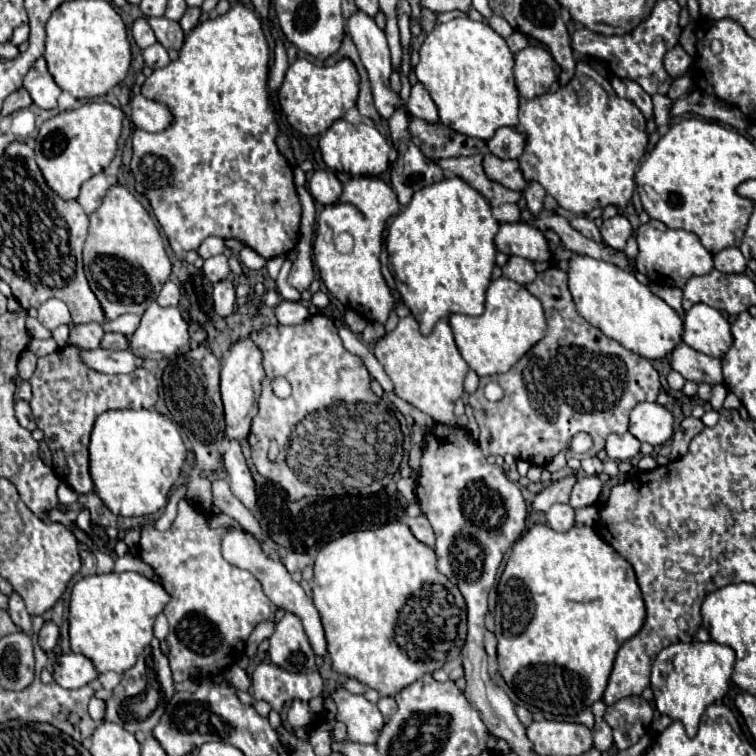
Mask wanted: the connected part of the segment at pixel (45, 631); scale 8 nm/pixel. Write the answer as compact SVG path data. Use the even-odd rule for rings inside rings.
M46 621L44 627L40 629L38 641L40 641L40 647L42 647L46 653L50 653L50 651L56 647L56 643L58 643L58 625L52 623L52 621Z

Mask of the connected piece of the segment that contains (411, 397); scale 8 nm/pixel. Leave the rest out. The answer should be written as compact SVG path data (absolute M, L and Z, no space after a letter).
M412 315L398 321L396 329L386 333L374 345L374 357L384 367L386 375L392 379L394 393L430 415L438 423L454 423L454 403L464 393L462 381L468 371L466 361L462 359L450 325L446 319L440 319L430 335L420 335L418 323Z

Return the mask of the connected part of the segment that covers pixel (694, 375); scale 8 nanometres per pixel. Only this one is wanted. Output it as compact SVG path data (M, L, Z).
M680 343L672 353L670 353L670 367L678 371L684 379L694 381L694 383L722 383L722 367L720 359L708 357L704 353L694 351L686 343Z

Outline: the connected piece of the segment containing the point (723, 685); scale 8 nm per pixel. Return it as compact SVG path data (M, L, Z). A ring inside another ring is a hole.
M708 641L692 643L674 643L662 649L652 665L650 687L654 691L654 705L662 715L682 721L690 737L696 735L700 717L708 705L724 697L730 685L730 675L734 669L734 649Z

